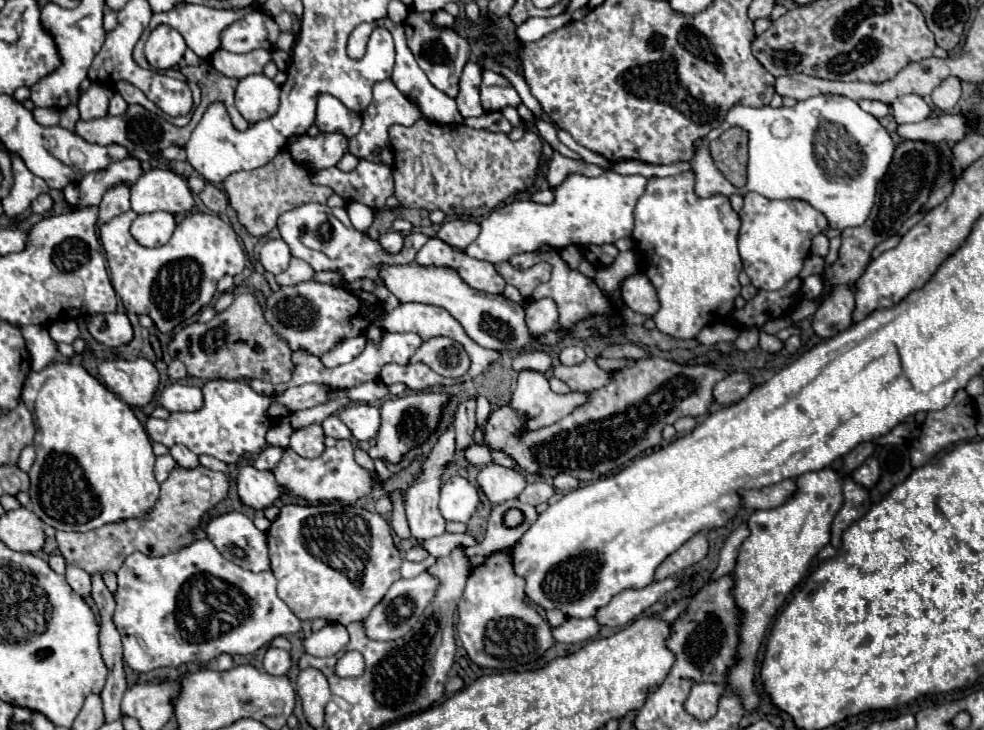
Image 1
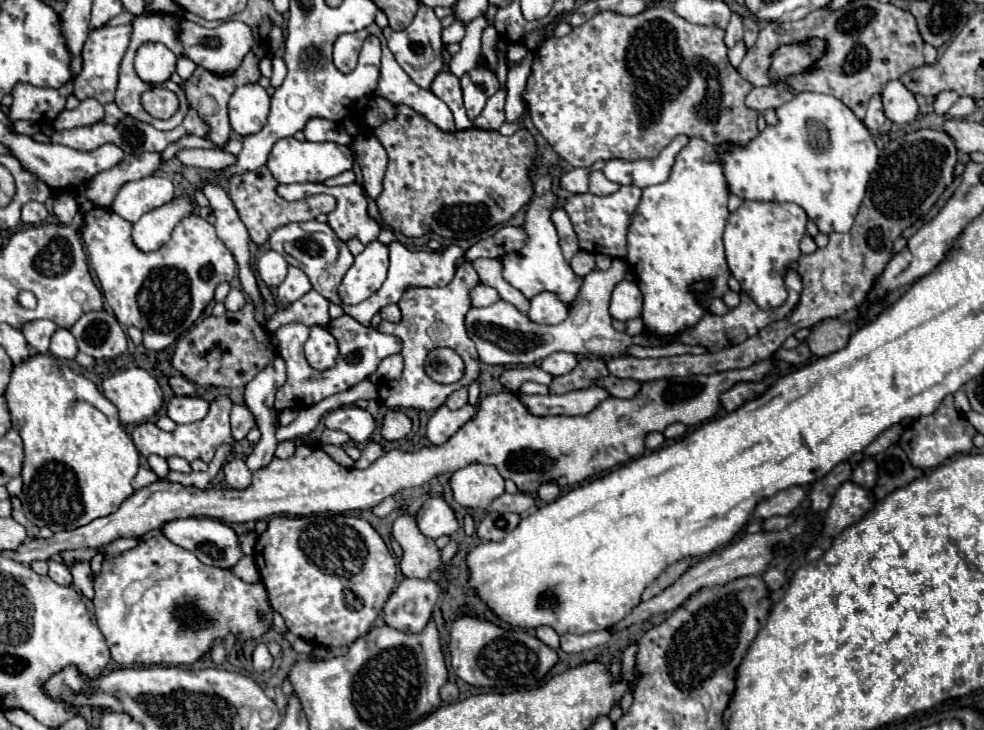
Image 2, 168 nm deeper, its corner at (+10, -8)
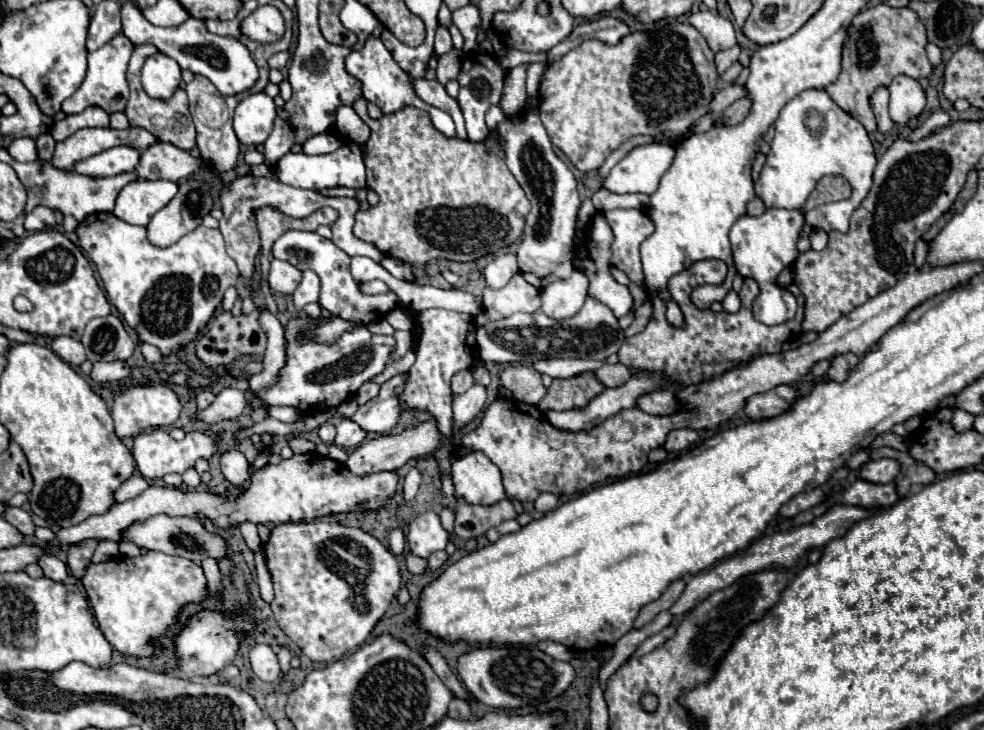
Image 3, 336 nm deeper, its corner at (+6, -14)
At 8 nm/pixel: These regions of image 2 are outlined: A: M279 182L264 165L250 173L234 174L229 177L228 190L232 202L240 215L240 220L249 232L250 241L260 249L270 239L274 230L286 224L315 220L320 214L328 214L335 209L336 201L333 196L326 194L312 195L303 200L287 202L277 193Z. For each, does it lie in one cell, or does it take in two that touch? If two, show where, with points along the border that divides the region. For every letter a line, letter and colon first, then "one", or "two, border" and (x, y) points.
A: one

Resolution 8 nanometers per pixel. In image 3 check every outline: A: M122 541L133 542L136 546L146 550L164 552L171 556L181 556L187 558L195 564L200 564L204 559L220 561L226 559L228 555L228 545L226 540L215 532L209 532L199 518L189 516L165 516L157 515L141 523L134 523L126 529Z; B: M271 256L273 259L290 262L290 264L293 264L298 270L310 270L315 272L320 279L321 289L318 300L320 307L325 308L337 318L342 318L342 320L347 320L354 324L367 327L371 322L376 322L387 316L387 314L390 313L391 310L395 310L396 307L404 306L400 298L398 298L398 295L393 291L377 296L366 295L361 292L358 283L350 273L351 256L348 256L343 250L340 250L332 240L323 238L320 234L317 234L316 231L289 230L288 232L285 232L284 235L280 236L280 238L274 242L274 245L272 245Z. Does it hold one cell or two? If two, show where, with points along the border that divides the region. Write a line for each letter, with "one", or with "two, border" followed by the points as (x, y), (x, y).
A: one
B: one

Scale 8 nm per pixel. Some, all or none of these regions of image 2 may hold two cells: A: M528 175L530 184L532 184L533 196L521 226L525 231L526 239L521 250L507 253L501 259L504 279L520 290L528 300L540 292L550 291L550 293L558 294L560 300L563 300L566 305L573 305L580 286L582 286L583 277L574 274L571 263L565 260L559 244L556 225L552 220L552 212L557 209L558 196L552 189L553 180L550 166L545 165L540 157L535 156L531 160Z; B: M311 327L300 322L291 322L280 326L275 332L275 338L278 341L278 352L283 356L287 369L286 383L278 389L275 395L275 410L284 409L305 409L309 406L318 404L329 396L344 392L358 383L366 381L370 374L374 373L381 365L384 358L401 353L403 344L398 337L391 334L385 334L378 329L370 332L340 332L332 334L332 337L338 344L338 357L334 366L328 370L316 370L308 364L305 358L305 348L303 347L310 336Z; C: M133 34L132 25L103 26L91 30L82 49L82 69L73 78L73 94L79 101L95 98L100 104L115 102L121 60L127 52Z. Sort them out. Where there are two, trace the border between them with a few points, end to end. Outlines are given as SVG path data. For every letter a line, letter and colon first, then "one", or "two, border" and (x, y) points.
A: one
B: one
C: one

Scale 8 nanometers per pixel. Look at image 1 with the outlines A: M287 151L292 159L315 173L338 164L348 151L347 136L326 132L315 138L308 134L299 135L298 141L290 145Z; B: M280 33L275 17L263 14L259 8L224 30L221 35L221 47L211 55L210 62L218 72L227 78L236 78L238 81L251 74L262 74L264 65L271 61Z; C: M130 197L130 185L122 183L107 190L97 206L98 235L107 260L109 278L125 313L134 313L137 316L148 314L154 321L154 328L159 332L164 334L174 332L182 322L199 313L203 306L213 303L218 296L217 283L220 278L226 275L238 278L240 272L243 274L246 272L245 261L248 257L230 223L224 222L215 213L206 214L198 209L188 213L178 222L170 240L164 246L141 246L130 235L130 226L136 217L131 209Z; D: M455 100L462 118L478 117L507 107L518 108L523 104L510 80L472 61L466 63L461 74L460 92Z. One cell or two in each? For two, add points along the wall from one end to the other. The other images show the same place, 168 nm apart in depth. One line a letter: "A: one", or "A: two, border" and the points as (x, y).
A: one
B: two, border (220, 47), (232, 52), (246, 52), (256, 48), (267, 49), (271, 52)
C: two, border (130, 209), (128, 208), (112, 217), (98, 228)
D: two, border (483, 69), (481, 71), (478, 93), (480, 105), (485, 111)

